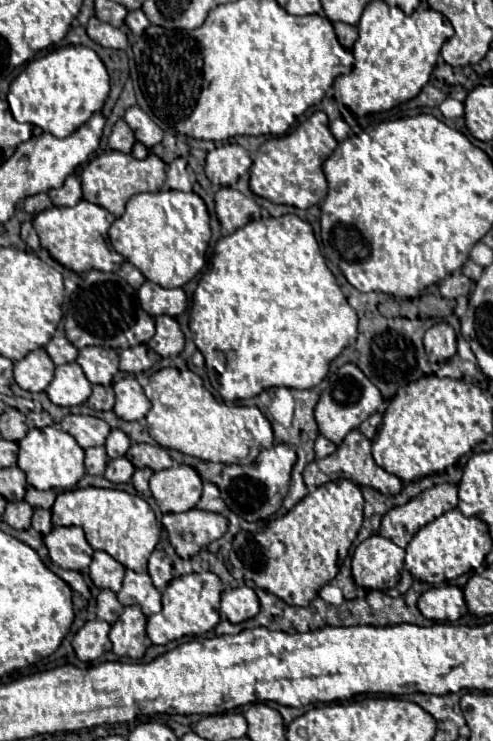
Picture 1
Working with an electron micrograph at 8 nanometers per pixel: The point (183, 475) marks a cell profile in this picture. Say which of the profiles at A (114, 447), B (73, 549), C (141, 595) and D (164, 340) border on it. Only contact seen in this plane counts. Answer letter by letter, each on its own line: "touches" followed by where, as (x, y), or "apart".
A: apart
B: apart
C: apart
D: apart

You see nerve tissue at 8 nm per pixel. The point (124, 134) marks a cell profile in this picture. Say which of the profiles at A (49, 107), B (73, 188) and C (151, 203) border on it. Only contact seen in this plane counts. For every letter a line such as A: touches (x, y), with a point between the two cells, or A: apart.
A: apart
B: apart
C: apart

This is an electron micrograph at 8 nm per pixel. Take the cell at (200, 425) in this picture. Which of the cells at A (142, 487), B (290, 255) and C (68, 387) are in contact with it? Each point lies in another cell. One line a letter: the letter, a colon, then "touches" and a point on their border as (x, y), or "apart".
A: apart
B: touches (230, 401)
C: apart

